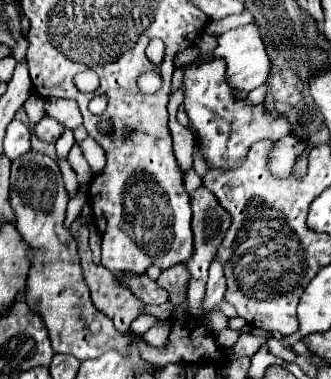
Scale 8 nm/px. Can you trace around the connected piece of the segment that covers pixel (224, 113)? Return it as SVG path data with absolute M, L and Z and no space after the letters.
M213 59L201 65L187 67L187 91L185 91L185 113L191 121L195 145L203 153L209 169L237 169L245 163L249 147L263 139L283 139L291 135L289 119L273 115L263 103L251 105L237 97L233 87L227 83L227 65L223 59Z

